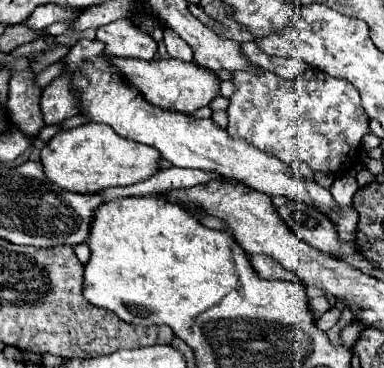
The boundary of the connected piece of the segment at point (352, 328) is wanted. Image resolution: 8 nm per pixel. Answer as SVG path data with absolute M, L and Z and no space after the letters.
M354 322L344 328L342 336L344 336L344 346L346 346L346 348L352 348L352 346L354 346L354 342L356 342L358 336L360 336L360 330L362 330L362 326L358 326L358 324L354 324Z

